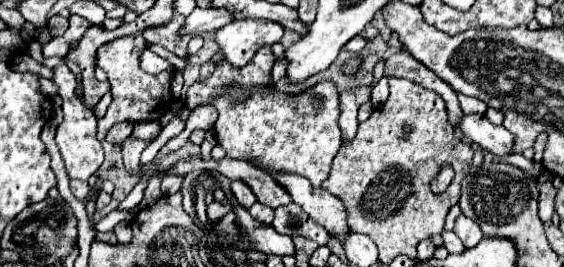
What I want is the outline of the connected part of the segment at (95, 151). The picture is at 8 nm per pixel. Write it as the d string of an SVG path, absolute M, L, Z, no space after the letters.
M58 65L56 67L56 75L54 75L54 83L58 85L58 95L62 97L62 109L64 109L64 121L62 125L58 125L56 131L56 143L60 147L60 153L64 157L66 163L66 171L70 175L70 179L88 179L92 177L100 165L104 163L104 149L102 143L96 137L96 125L98 119L94 115L94 111L90 107L86 107L82 103L82 99L76 97L76 75L68 69L68 65Z

